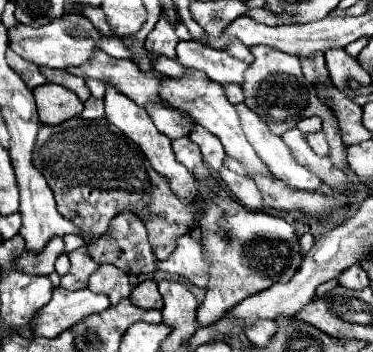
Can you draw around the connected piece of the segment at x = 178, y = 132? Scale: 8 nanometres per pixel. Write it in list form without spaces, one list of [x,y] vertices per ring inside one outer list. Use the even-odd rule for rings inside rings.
[[[147,104],[145,106],[145,110],[147,110],[147,114],[151,116],[151,120],[153,120],[153,124],[167,136],[167,138],[171,138],[171,140],[175,140],[175,138],[183,138],[183,136],[189,136],[191,134],[191,126],[193,124],[189,124],[191,122],[191,116],[189,114],[185,114],[183,116],[183,112],[177,112],[177,110],[173,110],[173,108],[169,108],[169,106],[163,106],[163,104]]]

